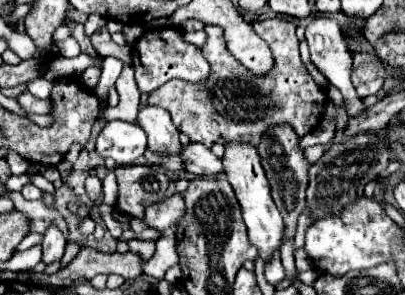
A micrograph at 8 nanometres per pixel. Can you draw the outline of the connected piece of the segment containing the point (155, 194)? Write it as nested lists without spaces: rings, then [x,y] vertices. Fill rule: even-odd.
[[[125,164],[113,172],[119,184],[115,208],[133,218],[145,218],[143,202],[161,200],[169,186],[169,178],[147,164]]]

